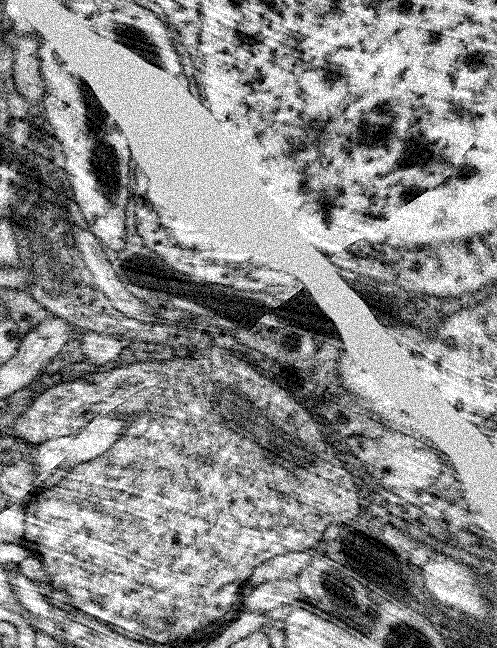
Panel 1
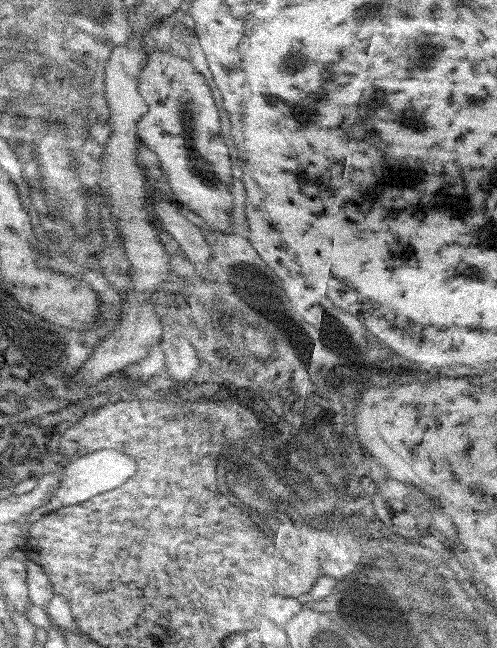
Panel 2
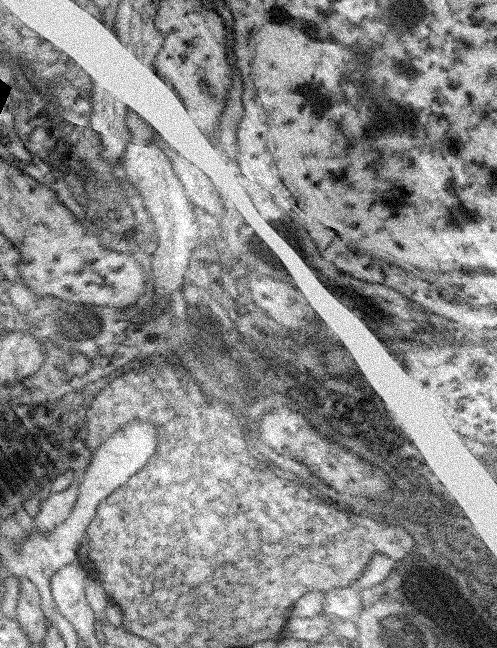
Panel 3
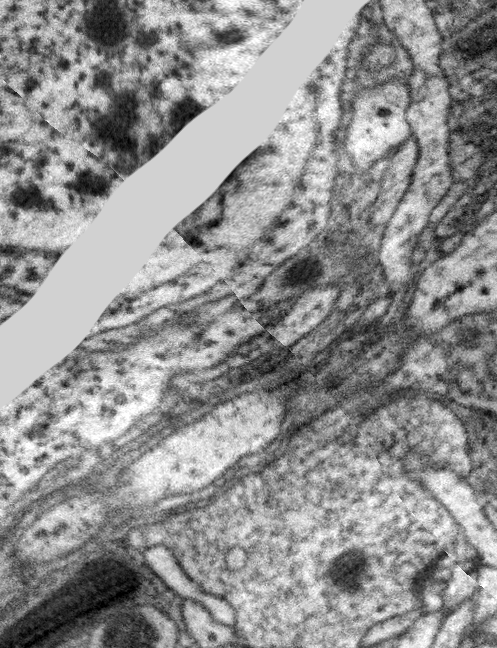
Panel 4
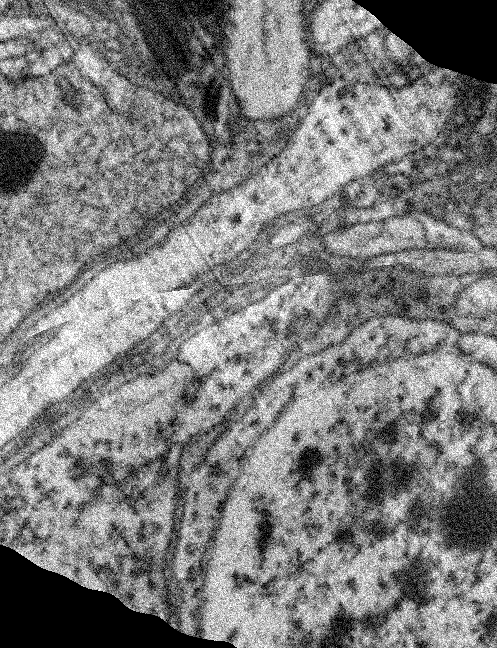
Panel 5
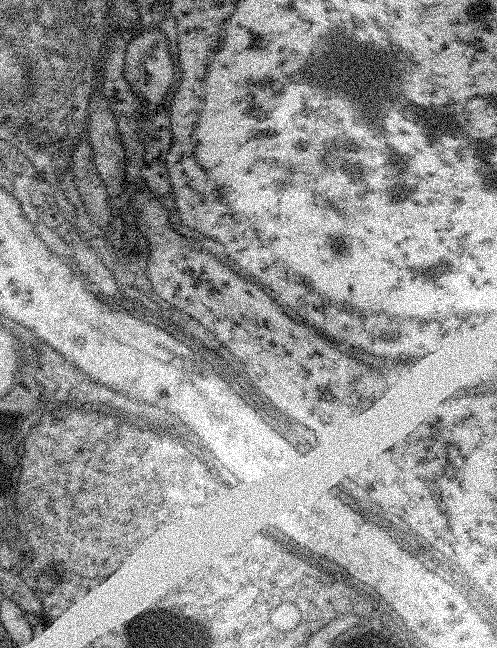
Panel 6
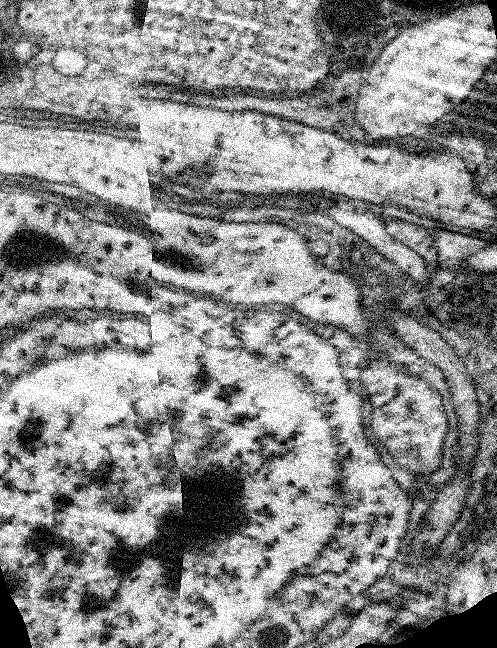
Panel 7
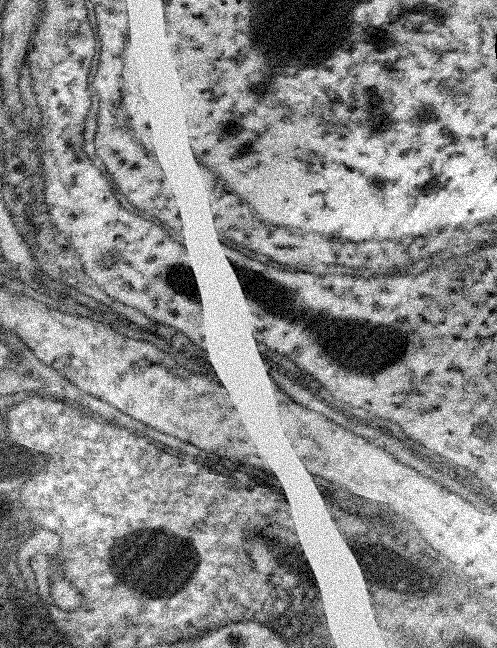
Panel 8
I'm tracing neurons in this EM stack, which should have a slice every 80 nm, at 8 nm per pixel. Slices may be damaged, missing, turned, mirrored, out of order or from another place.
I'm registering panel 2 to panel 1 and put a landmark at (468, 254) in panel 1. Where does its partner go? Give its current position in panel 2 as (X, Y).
(486, 341)

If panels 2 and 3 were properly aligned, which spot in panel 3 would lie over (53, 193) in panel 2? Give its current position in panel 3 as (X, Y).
(90, 186)

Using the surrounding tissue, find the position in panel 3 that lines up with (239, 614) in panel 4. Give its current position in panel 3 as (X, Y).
(292, 608)

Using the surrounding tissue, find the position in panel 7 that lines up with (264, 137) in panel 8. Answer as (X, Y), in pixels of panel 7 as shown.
(192, 392)

